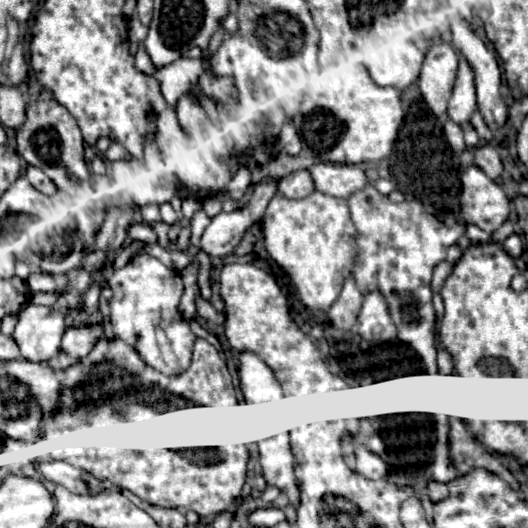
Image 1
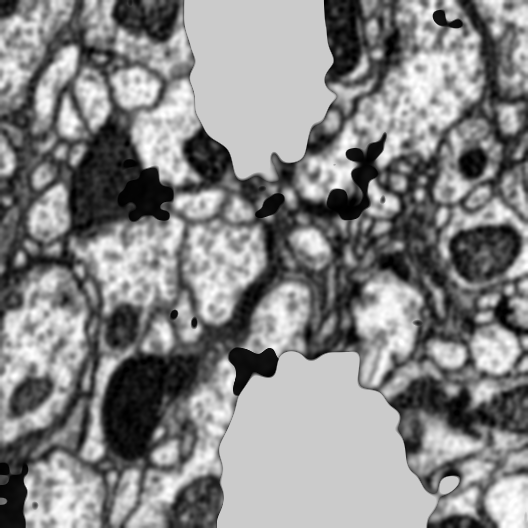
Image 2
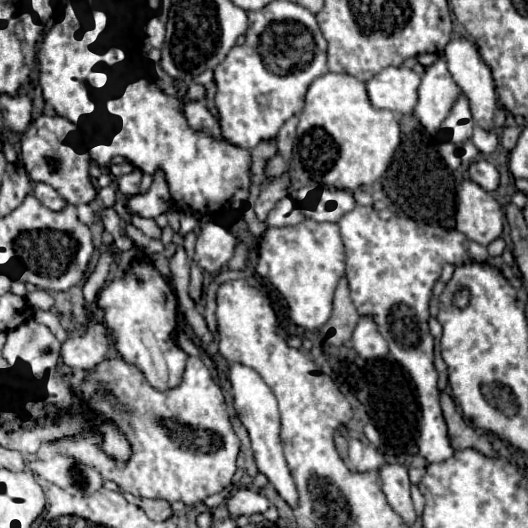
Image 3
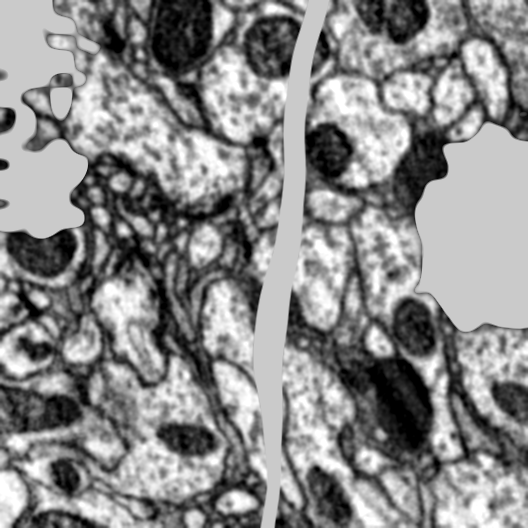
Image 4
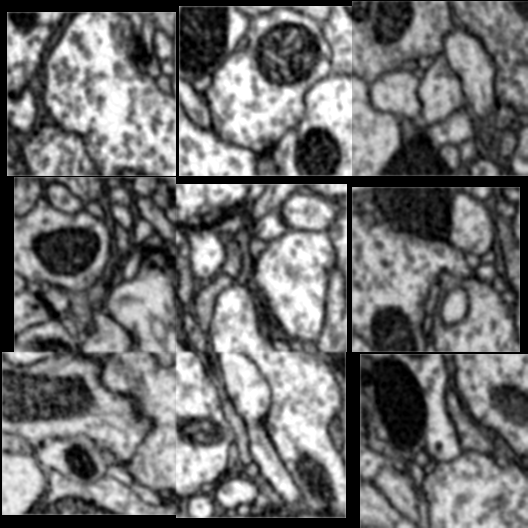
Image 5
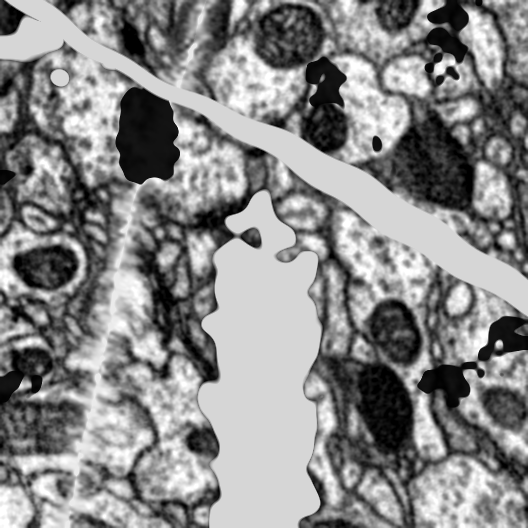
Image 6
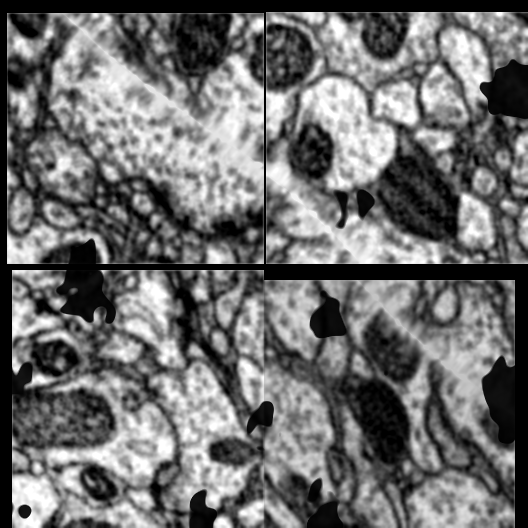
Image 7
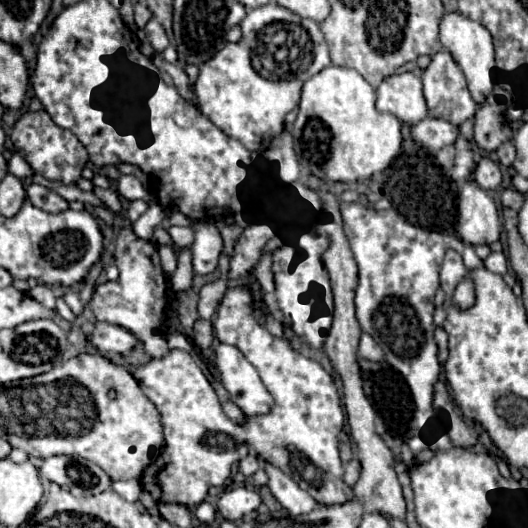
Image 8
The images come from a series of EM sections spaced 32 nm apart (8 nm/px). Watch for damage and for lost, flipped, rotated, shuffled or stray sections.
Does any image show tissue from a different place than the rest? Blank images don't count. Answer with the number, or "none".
none

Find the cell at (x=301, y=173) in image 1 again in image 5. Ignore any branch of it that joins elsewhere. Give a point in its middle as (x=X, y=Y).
(x=269, y=227)

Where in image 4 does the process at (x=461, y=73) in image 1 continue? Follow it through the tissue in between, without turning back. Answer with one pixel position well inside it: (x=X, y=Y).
(x=472, y=128)

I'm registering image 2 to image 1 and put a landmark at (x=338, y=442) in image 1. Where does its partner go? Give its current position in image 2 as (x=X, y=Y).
(x=198, y=430)

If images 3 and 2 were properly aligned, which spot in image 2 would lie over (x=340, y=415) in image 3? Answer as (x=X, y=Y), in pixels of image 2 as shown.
(x=187, y=415)

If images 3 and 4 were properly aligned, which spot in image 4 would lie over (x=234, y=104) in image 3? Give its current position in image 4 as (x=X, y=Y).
(x=225, y=103)

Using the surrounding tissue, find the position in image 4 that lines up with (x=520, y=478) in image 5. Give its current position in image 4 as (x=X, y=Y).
(x=526, y=478)

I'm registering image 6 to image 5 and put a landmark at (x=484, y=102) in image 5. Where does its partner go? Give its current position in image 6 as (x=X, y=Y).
(x=494, y=82)

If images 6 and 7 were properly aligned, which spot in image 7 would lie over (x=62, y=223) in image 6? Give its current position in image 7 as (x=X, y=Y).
(x=84, y=218)

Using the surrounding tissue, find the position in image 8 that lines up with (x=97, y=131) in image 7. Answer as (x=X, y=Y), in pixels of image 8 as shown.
(x=86, y=115)

